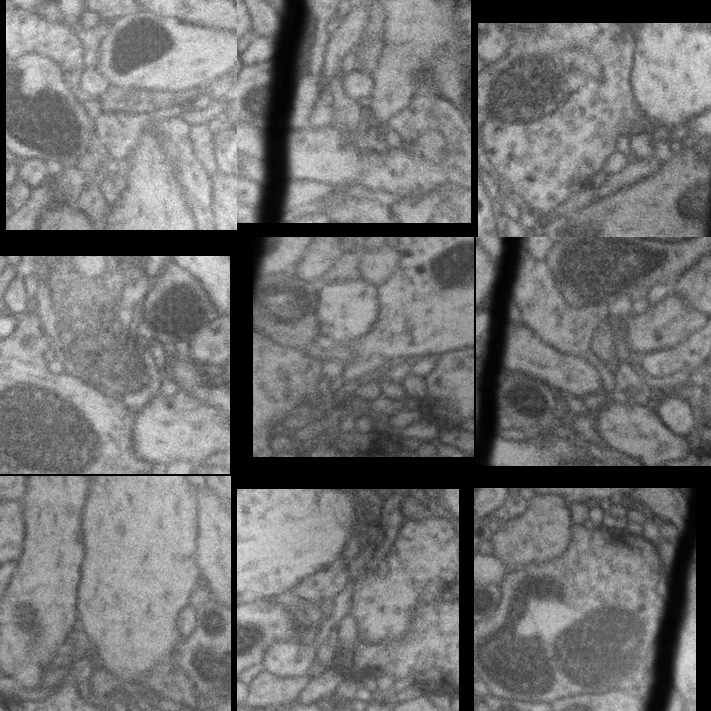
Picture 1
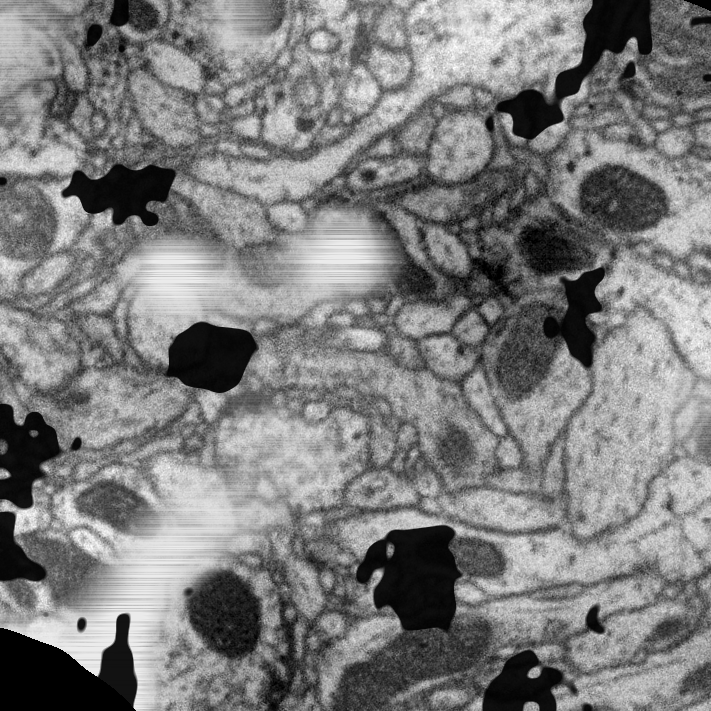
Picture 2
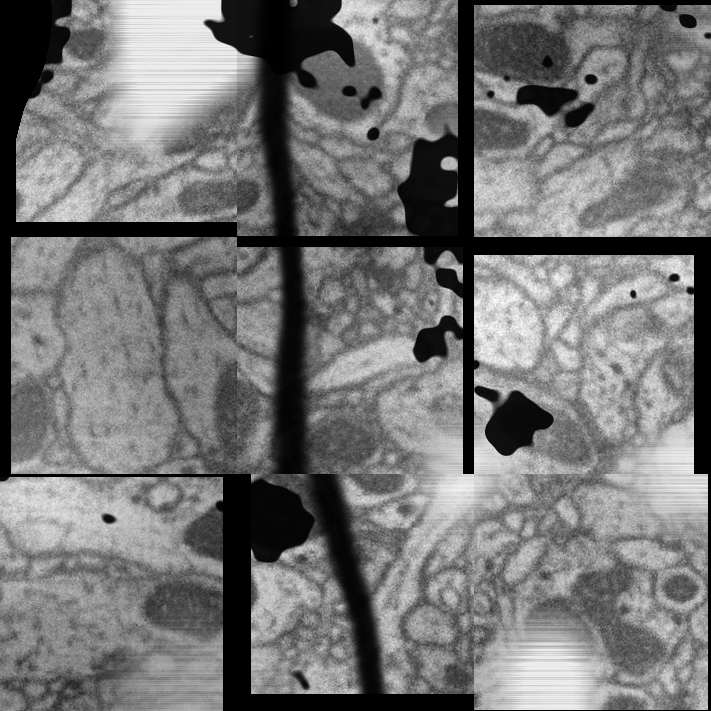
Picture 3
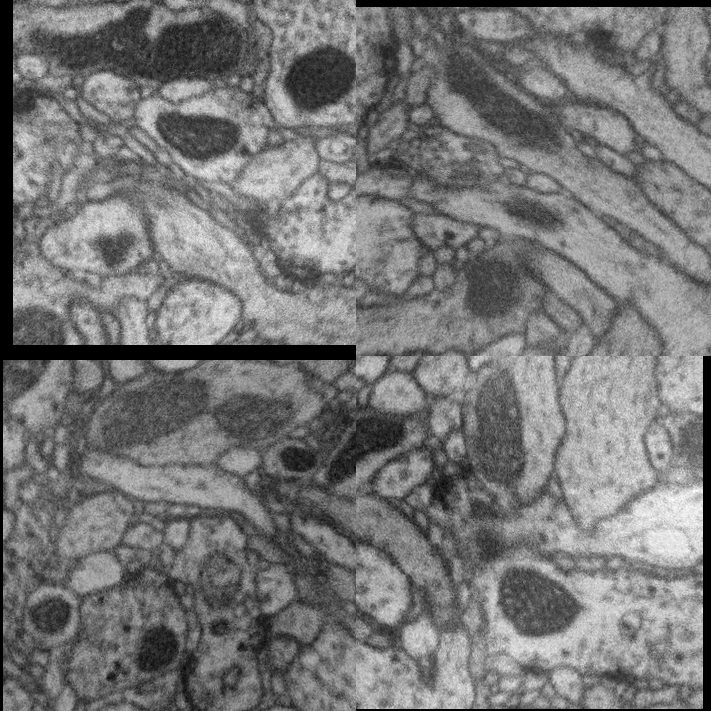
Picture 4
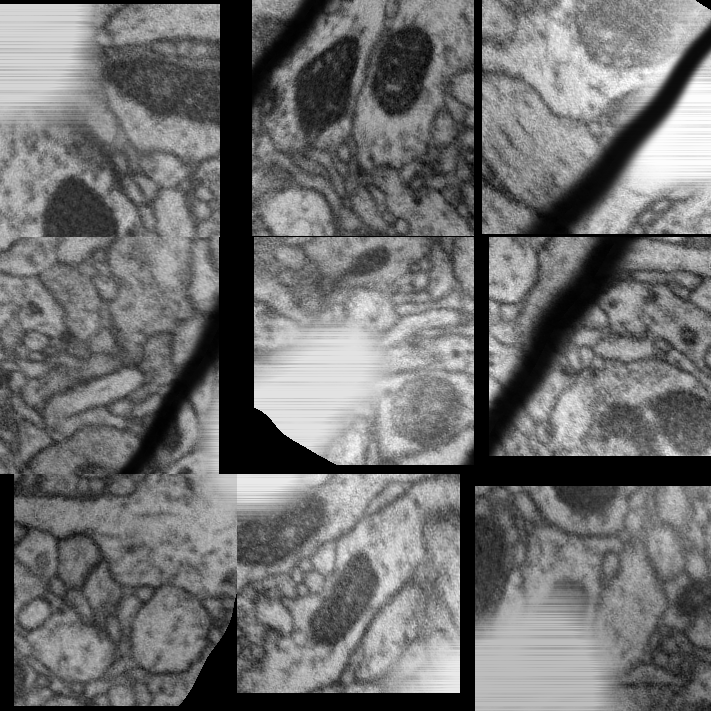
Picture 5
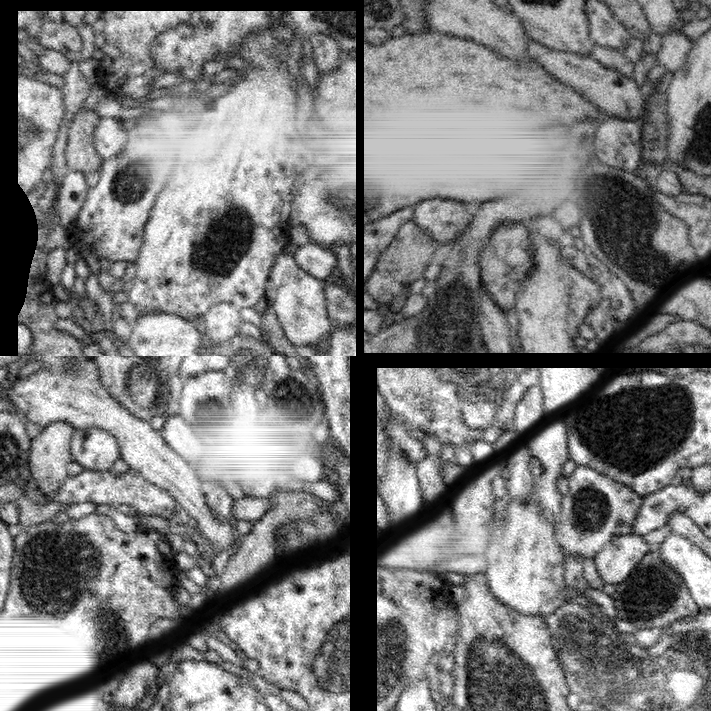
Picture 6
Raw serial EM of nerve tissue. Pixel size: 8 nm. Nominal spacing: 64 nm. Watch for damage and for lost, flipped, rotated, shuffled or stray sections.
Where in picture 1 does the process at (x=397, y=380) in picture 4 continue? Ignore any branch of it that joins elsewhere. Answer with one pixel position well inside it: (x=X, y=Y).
(x=634, y=431)

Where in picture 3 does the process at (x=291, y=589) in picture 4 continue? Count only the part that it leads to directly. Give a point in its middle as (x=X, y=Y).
(x=453, y=577)

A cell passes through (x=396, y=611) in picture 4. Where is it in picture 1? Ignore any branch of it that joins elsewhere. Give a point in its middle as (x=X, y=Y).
(x=346, y=307)

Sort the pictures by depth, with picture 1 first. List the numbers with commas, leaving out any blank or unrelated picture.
1, 6, 3, 5, 2, 4

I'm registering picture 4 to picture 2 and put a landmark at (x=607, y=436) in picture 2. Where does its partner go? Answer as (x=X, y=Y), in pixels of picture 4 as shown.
(x=596, y=389)

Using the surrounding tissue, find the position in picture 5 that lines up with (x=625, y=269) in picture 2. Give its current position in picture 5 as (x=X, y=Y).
(x=364, y=10)

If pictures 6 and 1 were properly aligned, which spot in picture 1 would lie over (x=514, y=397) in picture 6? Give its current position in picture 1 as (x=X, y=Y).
(x=325, y=209)

